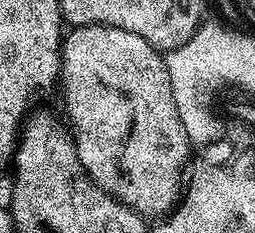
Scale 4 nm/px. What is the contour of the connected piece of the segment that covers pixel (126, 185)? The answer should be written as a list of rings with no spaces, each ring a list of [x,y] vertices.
[[[79,25],[70,28],[61,42],[59,85],[65,88],[65,109],[69,112],[68,124],[77,154],[92,181],[137,213],[168,214],[179,201],[183,170],[190,160],[191,150],[183,119],[179,119],[179,111],[175,107],[171,75],[165,66],[164,56],[147,43],[147,39],[131,31],[123,31],[123,27]]]

